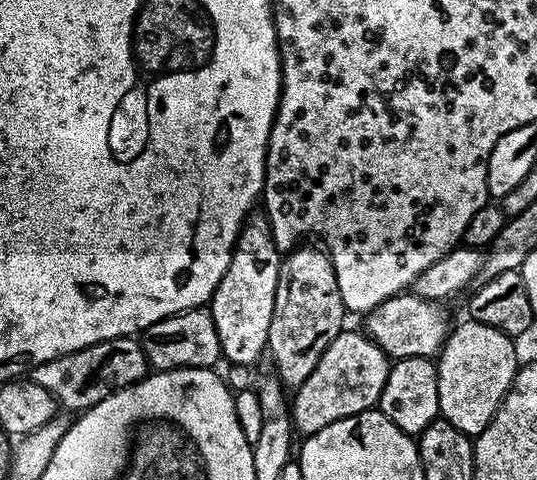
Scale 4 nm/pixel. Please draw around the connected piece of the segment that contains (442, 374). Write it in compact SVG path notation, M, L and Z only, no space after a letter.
M470 318L464 319L464 321L459 326L452 327L449 338L445 342L444 348L441 349L435 365L437 367L437 383L439 384L440 417L461 433L474 438L481 434L483 428L494 418L499 404L504 400L510 384L513 383L514 377L517 375L521 360L517 358L517 348L514 344L516 341L510 335Z

